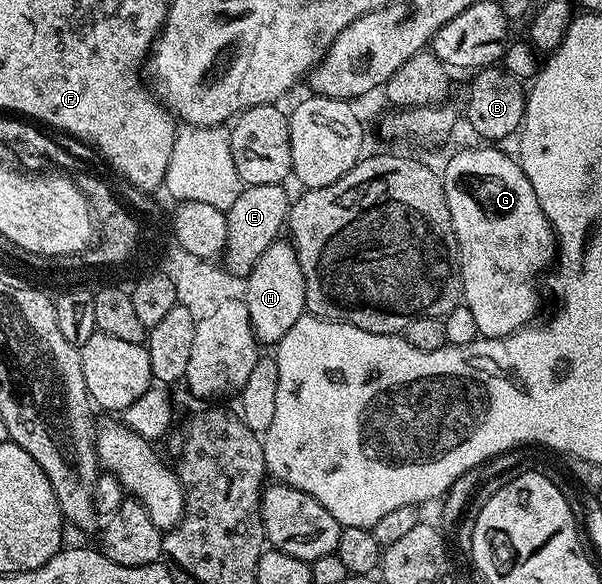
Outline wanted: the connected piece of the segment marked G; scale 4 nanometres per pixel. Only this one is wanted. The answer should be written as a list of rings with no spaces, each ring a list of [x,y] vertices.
[[[482,146],[486,148],[466,148],[458,152],[446,164],[446,169],[441,169],[440,175],[444,194],[448,202],[448,210],[452,214],[452,226],[458,243],[458,267],[462,269],[462,300],[472,310],[472,319],[476,321],[476,330],[479,337],[497,338],[500,336],[511,336],[519,328],[525,328],[535,319],[538,312],[538,284],[540,288],[540,276],[538,272],[545,273],[556,260],[556,237],[550,229],[548,218],[544,210],[540,210],[540,202],[536,202],[536,190],[532,190],[532,182],[524,174],[524,170],[518,165],[517,159],[506,152],[501,152],[498,146]]]

